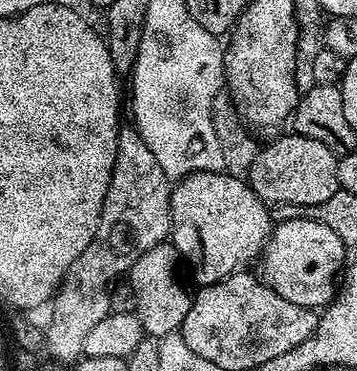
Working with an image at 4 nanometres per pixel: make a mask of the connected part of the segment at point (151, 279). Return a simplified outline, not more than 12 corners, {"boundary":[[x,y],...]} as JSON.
{"boundary":[[174,246],[129,272],[134,314],[151,337],[176,334],[192,296],[175,280]]}

